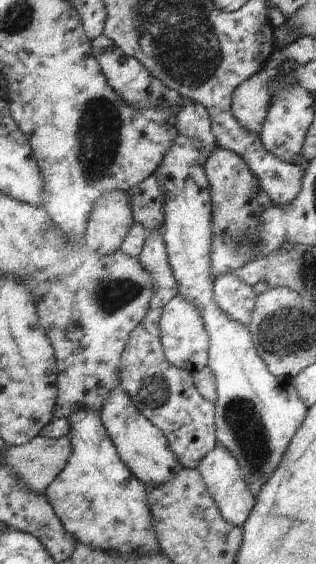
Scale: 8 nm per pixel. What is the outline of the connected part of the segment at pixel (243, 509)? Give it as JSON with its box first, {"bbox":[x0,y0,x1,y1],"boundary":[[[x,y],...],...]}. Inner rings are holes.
{"bbox":[198,445,257,527],"boundary":[[[219,445],[202,460],[198,470],[205,479],[210,495],[213,496],[214,501],[218,504],[224,519],[228,520],[230,524],[234,524],[234,526],[243,527],[250,514],[254,512],[257,500],[253,496],[253,491],[250,490],[249,483],[246,482],[245,474],[242,471],[241,464],[238,463],[238,458],[228,448]]]}

